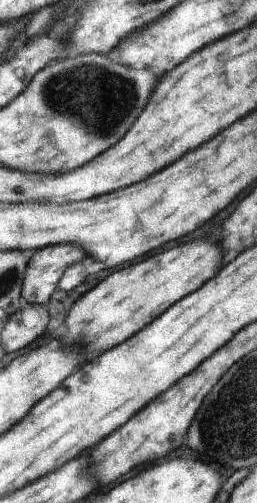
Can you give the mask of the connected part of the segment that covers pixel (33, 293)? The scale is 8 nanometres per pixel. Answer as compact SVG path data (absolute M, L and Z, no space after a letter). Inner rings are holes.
M53 245L37 250L31 257L23 279L23 304L46 306L52 293L57 290L59 281L64 277L66 267L86 257L88 253L80 245Z

